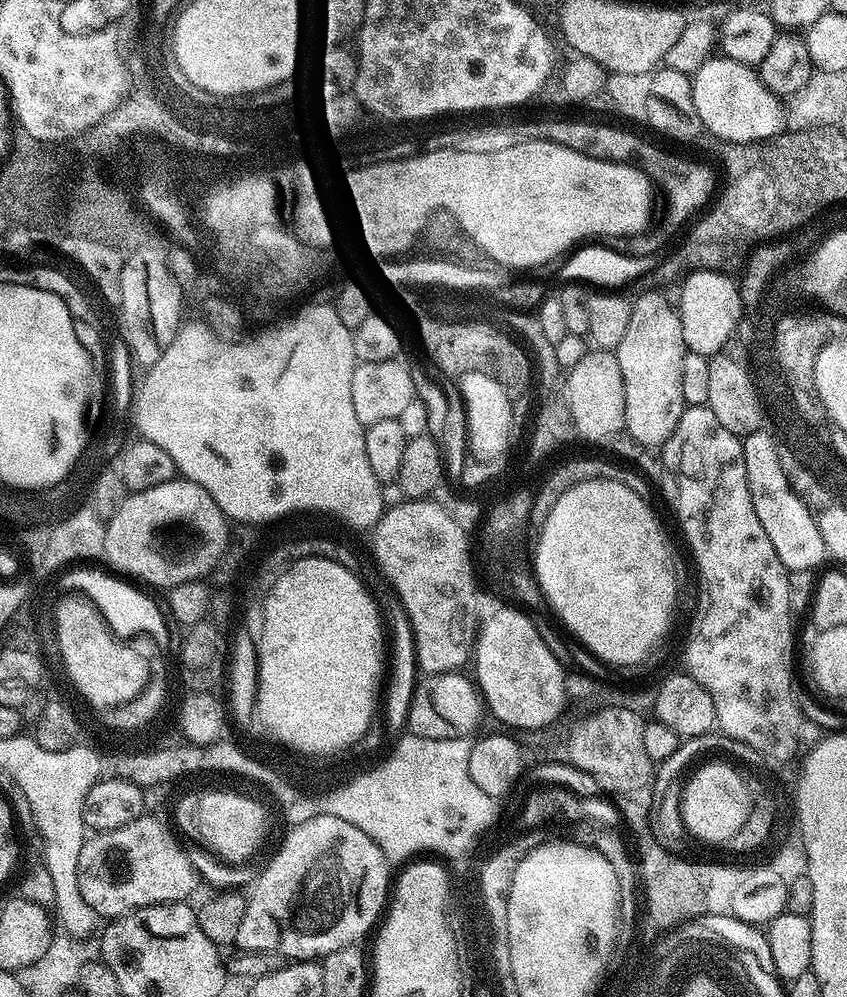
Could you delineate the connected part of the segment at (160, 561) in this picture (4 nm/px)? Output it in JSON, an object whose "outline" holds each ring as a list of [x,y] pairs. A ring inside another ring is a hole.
{"outline":[[[183,478],[162,482],[162,486],[150,486],[150,490],[125,495],[115,505],[114,511],[107,517],[103,554],[103,559],[108,560],[107,567],[121,577],[131,578],[141,585],[153,584],[162,590],[172,589],[191,580],[203,581],[201,573],[206,571],[207,563],[215,561],[219,547],[223,545],[224,527],[230,523],[218,502],[214,502],[214,498],[210,498],[210,494],[202,490],[202,486]]]}

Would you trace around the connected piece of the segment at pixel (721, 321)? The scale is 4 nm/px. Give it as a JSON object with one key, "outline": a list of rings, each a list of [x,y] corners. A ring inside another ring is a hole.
{"outline":[[[692,270],[683,277],[680,286],[678,311],[682,322],[682,338],[685,349],[694,354],[712,358],[724,347],[721,340],[724,340],[724,336],[728,335],[728,330],[735,323],[736,296],[740,292],[737,281],[731,275],[722,272]]]}

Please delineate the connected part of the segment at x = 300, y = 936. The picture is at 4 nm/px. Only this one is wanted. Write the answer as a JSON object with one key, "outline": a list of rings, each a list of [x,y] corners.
{"outline":[[[335,817],[310,818],[309,821],[302,822],[301,825],[289,827],[287,832],[288,837],[281,842],[280,849],[273,854],[272,861],[264,868],[264,873],[261,876],[259,873],[255,877],[254,883],[250,888],[252,893],[250,891],[247,893],[246,915],[242,918],[242,927],[238,929],[236,944],[248,952],[277,952],[284,956],[285,961],[299,962],[301,960],[323,958],[329,956],[334,950],[342,950],[342,946],[350,946],[363,941],[363,936],[368,931],[371,933],[377,927],[378,921],[381,919],[382,913],[390,900],[390,871],[387,868],[383,850],[366,834],[362,834],[362,830],[358,830],[358,826],[349,827],[349,824],[343,823]]]}

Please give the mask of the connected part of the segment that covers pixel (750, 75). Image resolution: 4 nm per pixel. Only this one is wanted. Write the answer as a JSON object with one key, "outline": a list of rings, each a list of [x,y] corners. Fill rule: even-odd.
{"outline":[[[723,54],[709,58],[692,76],[692,93],[694,106],[698,106],[698,118],[702,118],[709,133],[717,136],[717,141],[754,144],[757,140],[770,140],[785,131],[786,108],[781,97],[760,81],[759,71],[751,64],[729,60]]]}

